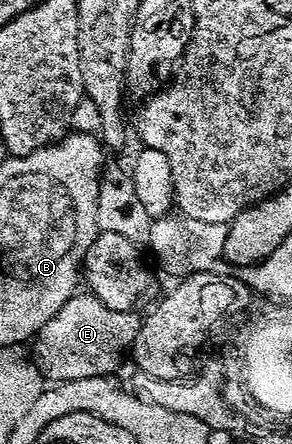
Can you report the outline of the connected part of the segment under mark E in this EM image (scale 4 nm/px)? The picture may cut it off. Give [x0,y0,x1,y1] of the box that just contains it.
[32,292,139,382]

